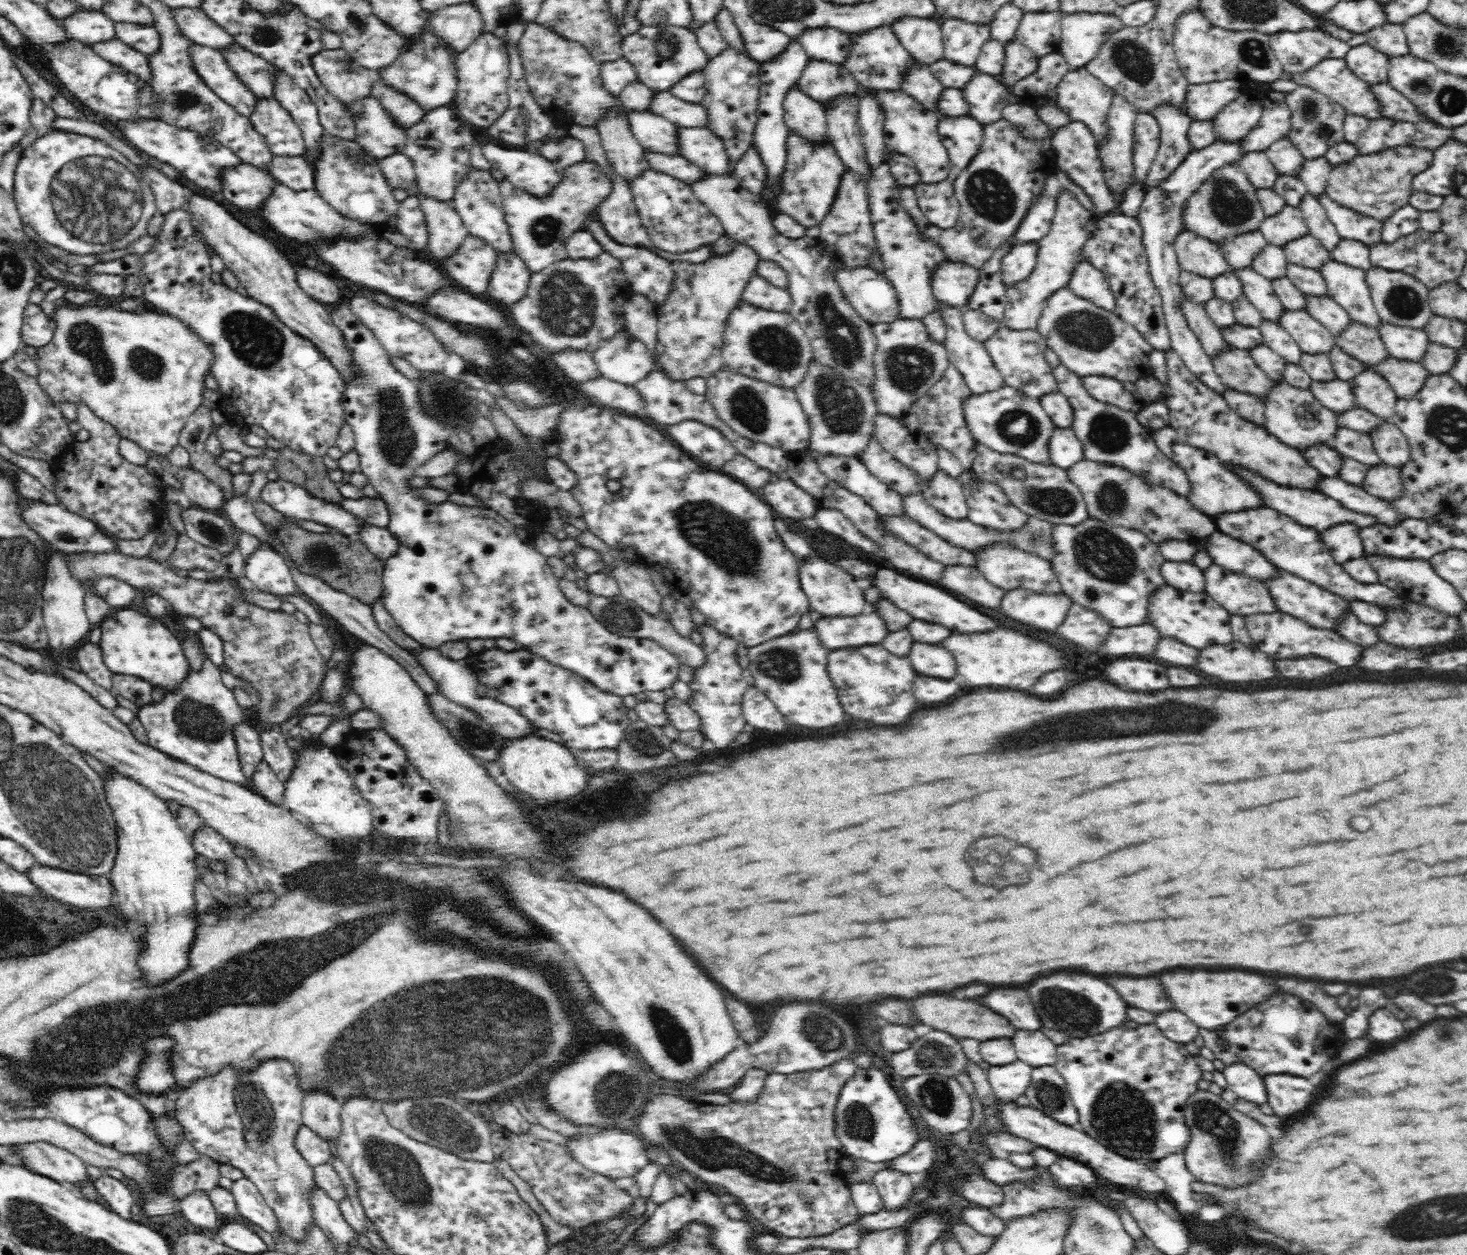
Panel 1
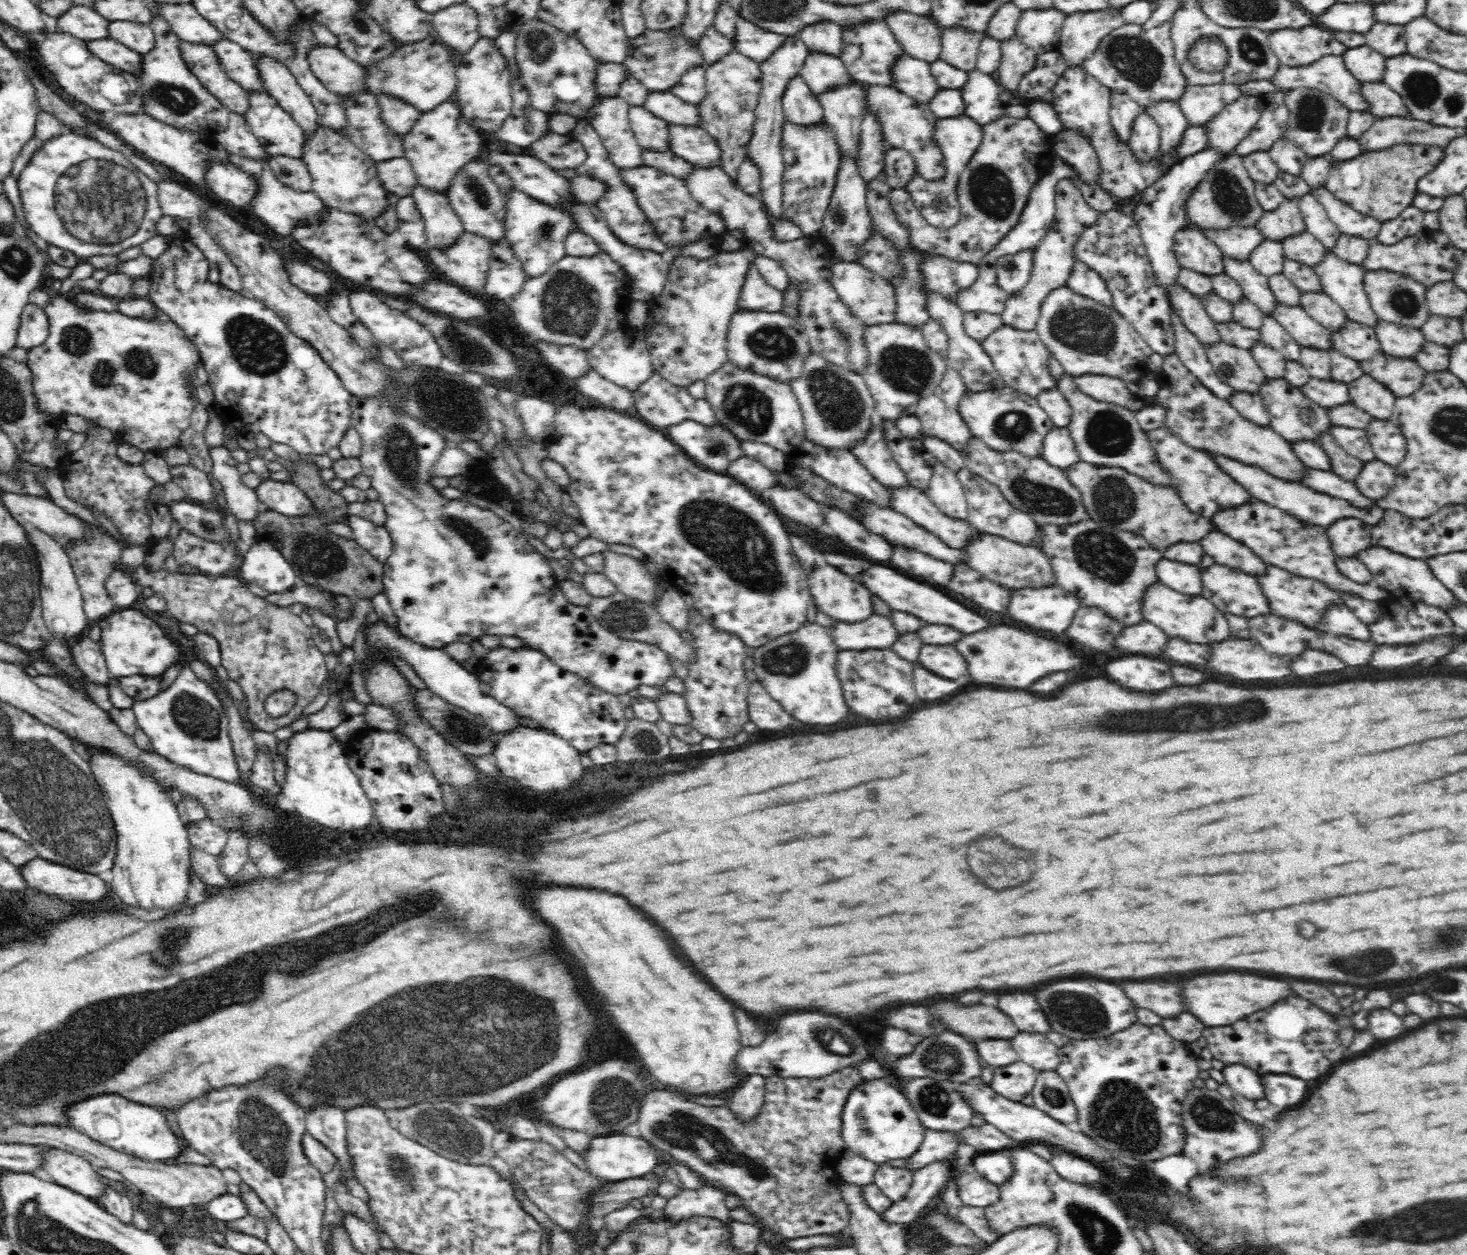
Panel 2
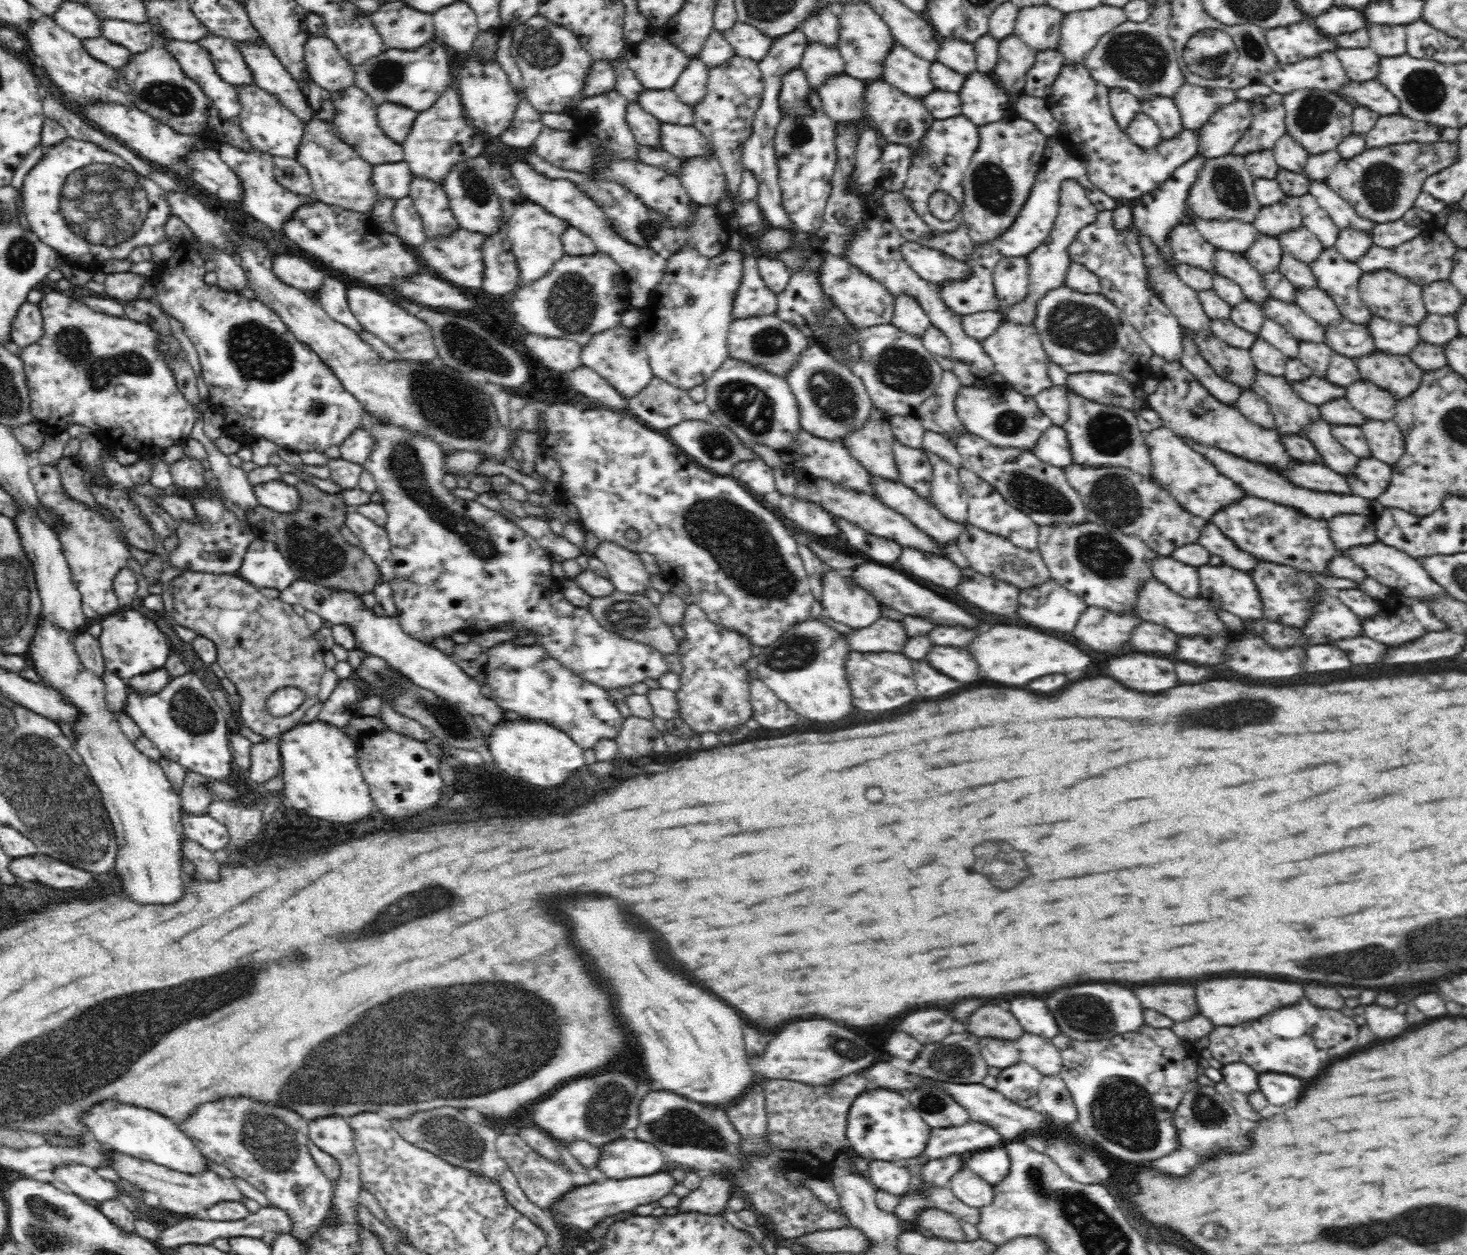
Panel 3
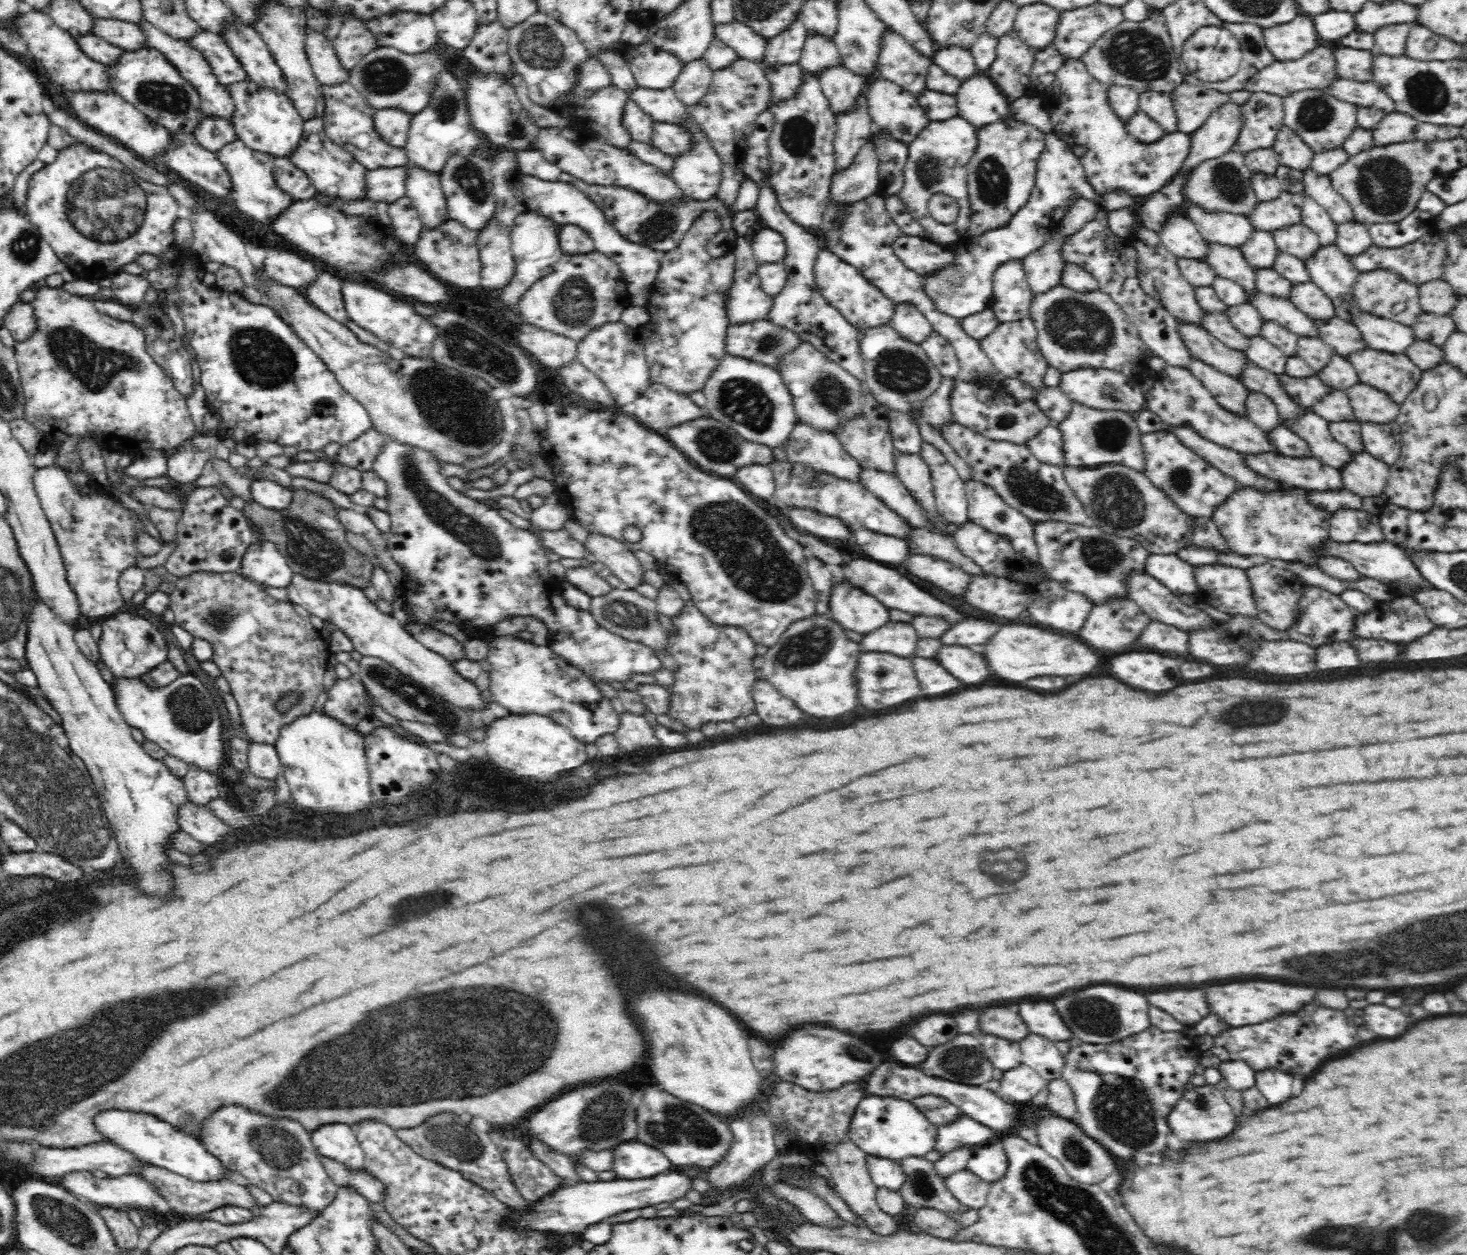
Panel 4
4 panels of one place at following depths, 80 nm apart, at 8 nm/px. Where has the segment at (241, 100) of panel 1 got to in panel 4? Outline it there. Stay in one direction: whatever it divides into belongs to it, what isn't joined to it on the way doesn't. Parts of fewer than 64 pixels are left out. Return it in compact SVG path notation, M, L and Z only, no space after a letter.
M146 20L138 23L138 26L142 28L148 46L156 47L156 49L162 51L162 54L166 55L170 59L170 62L174 63L174 66L180 71L182 77L186 78L186 80L196 87L196 90L200 93L200 97L202 97L202 112L208 114L208 116L213 115L231 120L234 112L236 112L234 98L230 95L229 87L218 81L218 77L213 73L212 67L208 59L202 54L202 51L198 51L188 41L172 38L169 34L162 32Z

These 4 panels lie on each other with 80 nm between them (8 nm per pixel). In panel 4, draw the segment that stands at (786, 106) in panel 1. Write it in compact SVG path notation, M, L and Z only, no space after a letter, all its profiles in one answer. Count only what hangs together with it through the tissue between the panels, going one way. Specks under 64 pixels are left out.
M799 63L785 66L774 66L773 70L766 70L765 75L771 84L771 100L774 103L786 102L800 92L804 84L804 74Z

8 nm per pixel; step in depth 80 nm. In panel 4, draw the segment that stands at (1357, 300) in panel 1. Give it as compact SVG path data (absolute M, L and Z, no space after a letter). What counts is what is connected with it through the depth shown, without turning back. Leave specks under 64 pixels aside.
M1335 244L1321 246L1314 256L1306 258L1305 265L1312 277L1312 283L1321 288L1334 304L1335 316L1352 321L1352 318L1362 314L1364 310L1356 303L1354 297L1354 286L1361 272Z

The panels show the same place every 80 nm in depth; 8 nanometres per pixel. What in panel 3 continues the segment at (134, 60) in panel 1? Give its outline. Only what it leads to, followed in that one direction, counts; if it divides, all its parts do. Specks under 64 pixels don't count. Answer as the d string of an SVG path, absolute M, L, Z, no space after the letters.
M104 36L82 40L85 49L92 57L105 62L115 69L124 69L133 60L133 52L125 46L108 40Z

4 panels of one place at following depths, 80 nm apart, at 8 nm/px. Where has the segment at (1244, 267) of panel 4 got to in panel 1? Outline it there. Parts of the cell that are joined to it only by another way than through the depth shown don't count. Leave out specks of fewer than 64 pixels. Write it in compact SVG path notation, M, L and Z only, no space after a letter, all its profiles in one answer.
M1252 268L1235 270L1241 278L1244 297L1259 311L1264 321L1280 322L1285 309L1275 294L1273 281Z

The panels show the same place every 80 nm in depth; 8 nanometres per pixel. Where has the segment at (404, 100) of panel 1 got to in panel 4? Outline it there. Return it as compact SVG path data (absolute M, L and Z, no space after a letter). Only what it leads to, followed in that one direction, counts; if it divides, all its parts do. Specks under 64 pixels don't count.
M382 107L376 109L374 126L386 142L389 142L392 146L403 147L407 141L412 118L412 113L398 107Z

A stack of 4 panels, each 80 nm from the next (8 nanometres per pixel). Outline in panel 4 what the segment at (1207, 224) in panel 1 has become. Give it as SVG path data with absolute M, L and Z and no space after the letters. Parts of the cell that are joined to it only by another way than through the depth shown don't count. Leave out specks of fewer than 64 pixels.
M1233 150L1219 158L1200 162L1193 168L1192 175L1184 188L1186 204L1194 205L1206 214L1239 214L1250 218L1259 206L1256 194L1251 186L1253 175L1245 166L1245 154Z

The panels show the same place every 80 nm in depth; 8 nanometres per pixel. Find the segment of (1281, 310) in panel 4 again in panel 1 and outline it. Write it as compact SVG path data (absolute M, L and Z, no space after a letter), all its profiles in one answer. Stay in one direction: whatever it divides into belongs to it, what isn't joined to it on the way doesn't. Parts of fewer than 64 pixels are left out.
M1287 310L1280 318L1280 325L1296 341L1303 354L1329 353L1337 338L1306 310Z

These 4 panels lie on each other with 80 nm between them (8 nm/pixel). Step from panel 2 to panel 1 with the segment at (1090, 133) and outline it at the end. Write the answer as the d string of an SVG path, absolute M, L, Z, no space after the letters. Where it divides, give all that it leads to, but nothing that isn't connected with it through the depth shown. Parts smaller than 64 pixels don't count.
M1082 67L1071 69L1062 77L1057 86L1055 104L1068 111L1070 120L1080 120L1086 123L1092 129L1096 142L1099 144L1108 128L1105 120L1114 95L1111 88L1104 86L1098 77L1090 74L1086 67Z

